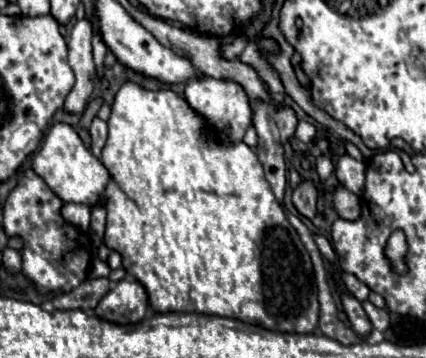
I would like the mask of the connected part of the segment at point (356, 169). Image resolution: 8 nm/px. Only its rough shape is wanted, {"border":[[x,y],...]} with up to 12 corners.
{"border":[[342,155],[336,161],[340,185],[356,195],[364,191],[366,165]]}

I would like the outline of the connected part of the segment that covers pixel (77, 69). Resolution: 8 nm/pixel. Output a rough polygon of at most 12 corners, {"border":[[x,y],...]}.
{"border":[[76,21],[68,61],[76,83],[64,109],[82,113],[96,83],[92,21]]}

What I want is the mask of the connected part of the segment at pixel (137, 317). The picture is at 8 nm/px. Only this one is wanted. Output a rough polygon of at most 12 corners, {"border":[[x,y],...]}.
{"border":[[122,279],[102,297],[96,315],[106,321],[142,321],[148,293]]}

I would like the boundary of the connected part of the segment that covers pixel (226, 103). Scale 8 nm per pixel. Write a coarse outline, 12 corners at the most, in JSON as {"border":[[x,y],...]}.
{"border":[[196,75],[186,101],[230,143],[252,125],[250,97],[230,79]]}

